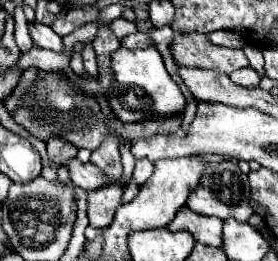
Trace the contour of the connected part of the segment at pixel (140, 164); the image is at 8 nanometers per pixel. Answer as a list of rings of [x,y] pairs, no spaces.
[[[139,159],[137,163],[135,163],[135,171],[133,171],[133,179],[139,183],[139,185],[143,185],[151,175],[153,175],[153,169],[155,169],[155,165],[151,163],[151,161],[145,161],[145,159]]]

